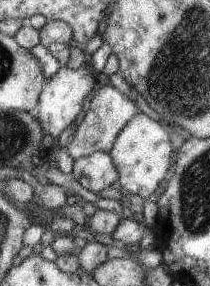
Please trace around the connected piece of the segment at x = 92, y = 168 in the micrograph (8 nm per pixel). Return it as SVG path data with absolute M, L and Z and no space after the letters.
M98 151L73 160L72 178L84 189L96 194L115 186L118 173L108 152Z

